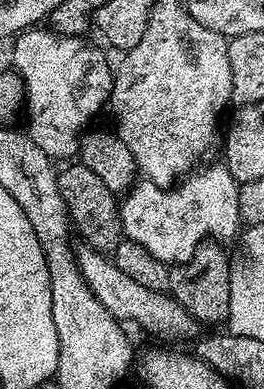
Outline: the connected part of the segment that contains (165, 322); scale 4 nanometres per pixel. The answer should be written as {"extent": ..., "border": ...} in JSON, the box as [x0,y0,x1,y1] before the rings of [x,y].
{"extent":[75,244,196,338],"border":[[[86,244],[76,249],[75,259],[81,276],[85,276],[85,284],[89,284],[93,296],[97,296],[97,300],[101,300],[104,308],[109,308],[111,315],[119,319],[120,323],[132,322],[133,325],[140,326],[141,329],[148,330],[159,338],[196,337],[195,317],[185,312],[185,308],[181,308],[181,304],[177,304],[177,300],[171,297],[170,293],[142,287],[141,284],[137,284],[137,280],[133,280],[133,276],[125,276],[125,272],[117,268],[114,257]]]}

